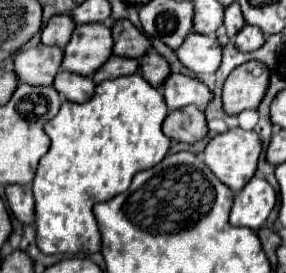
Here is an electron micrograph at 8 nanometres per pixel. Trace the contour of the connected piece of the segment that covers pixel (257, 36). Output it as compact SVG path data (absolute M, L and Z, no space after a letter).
M244 26L236 36L234 36L234 46L240 52L252 52L264 44L264 34L256 26Z

